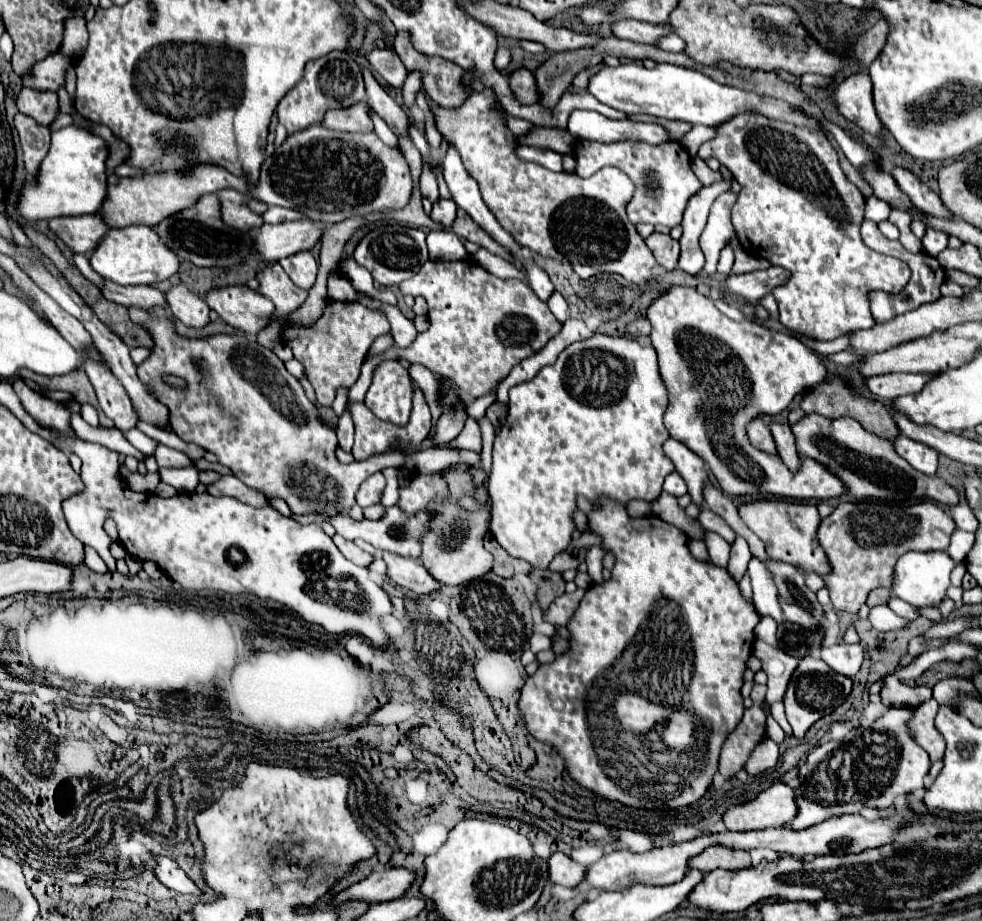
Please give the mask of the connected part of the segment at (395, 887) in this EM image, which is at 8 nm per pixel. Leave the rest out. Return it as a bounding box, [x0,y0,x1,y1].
[335,867,415,903]

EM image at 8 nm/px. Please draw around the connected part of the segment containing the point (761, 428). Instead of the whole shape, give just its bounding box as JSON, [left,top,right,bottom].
[745,417,777,453]

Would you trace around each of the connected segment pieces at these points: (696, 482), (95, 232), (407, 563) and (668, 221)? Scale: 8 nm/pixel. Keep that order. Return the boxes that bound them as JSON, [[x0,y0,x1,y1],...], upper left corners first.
[[663,437,709,507],[49,213,109,253],[381,551,441,593],[573,139,703,229]]

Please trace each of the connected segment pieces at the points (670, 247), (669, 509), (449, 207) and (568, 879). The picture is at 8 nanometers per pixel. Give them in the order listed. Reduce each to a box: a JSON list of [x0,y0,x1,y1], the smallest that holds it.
[[645,233,679,271],[651,493,705,539],[431,199,457,227],[549,853,587,887]]

